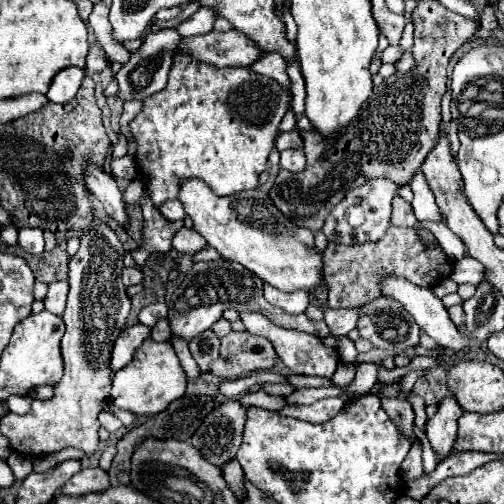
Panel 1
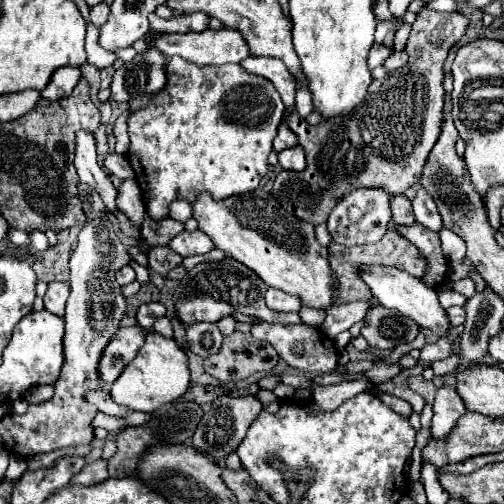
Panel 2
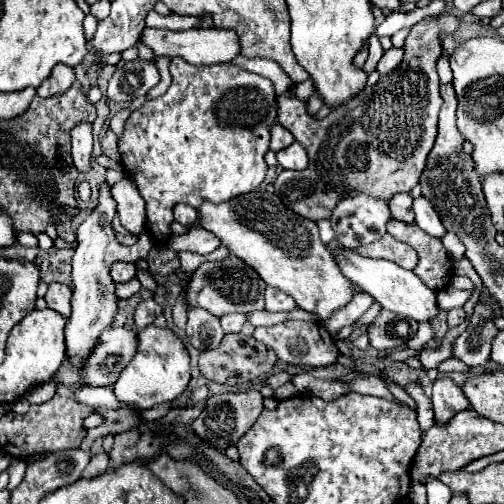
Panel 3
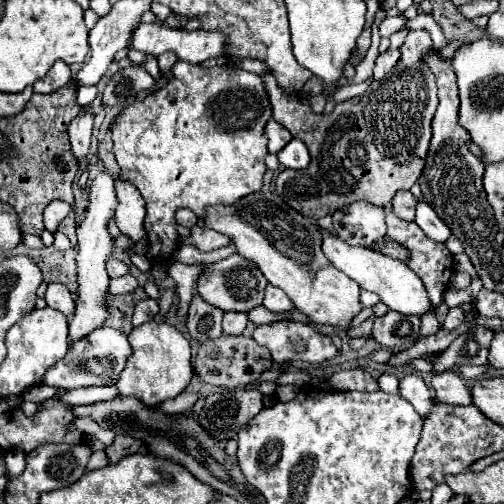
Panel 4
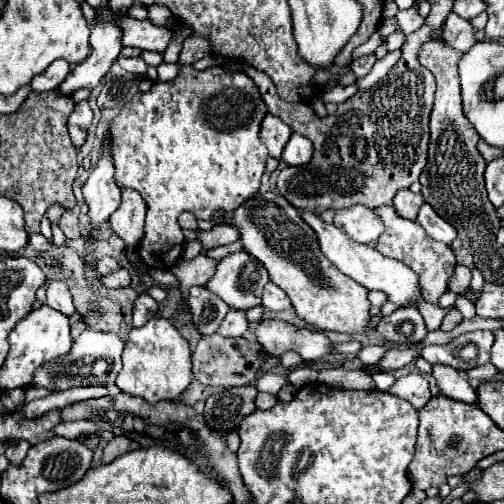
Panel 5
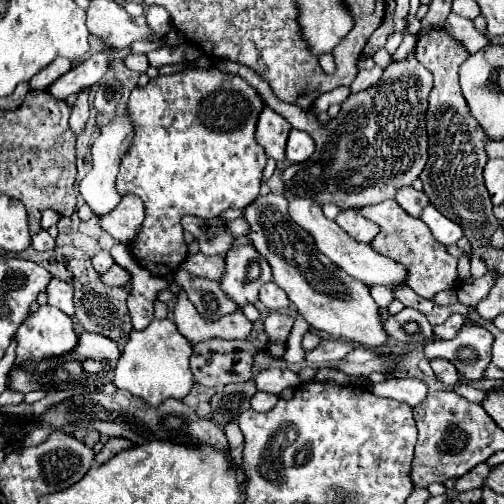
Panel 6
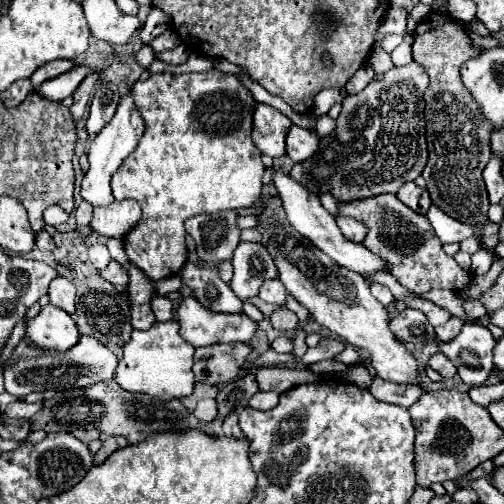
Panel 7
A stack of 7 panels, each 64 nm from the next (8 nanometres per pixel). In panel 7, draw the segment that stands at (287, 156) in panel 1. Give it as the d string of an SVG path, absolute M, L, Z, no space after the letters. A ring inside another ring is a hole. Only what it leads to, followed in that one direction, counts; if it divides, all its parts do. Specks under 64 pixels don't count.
M292 126L286 136L286 154L294 162L304 162L318 150L318 134L300 126Z

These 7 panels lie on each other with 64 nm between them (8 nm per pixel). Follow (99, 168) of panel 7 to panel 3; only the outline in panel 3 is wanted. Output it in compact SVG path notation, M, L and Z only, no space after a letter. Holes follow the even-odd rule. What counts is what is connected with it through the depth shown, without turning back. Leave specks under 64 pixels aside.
M104 184L100 190L100 204L76 230L76 250L72 256L72 314L66 322L66 354L76 370L84 368L92 350L100 342L100 334L112 328L114 316L118 314L120 298L116 296L116 284L110 276L112 264L136 262L152 248L152 238L148 234L142 234L134 246L122 246L112 230L114 214L116 202L112 200L110 186Z

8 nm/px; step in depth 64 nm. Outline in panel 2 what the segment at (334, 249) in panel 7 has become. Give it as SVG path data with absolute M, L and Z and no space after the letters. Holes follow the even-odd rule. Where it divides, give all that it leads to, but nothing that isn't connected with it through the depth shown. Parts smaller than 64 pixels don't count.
M386 266L364 268L362 280L370 286L376 302L380 302L382 306L402 312L404 316L412 318L420 328L428 328L438 338L448 336L448 330L452 324L448 322L446 310L440 306L440 300L438 300L438 294L434 292L434 288L426 286L422 280L416 280L414 276L408 276L406 272L400 272L396 268L386 268Z

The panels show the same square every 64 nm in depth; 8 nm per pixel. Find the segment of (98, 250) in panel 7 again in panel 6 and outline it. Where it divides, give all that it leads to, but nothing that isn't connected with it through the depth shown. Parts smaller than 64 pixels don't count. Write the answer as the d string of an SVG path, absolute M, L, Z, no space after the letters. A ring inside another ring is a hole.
M102 250L102 252L98 252L98 254L92 258L92 266L94 266L94 270L100 272L100 274L104 274L112 264L114 264L114 260L112 260L112 256L110 256L108 250Z

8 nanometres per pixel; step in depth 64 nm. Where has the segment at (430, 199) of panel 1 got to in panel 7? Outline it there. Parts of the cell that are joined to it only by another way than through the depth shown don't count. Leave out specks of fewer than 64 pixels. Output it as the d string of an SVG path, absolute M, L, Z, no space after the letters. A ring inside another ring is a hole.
M430 206L430 210L426 212L426 218L432 224L440 242L460 242L474 234L474 228L468 228L468 224L452 220L448 214L444 214L436 206Z

